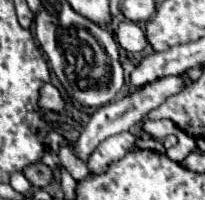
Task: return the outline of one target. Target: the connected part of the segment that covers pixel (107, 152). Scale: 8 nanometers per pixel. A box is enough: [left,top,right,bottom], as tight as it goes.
[88,131,136,175]

